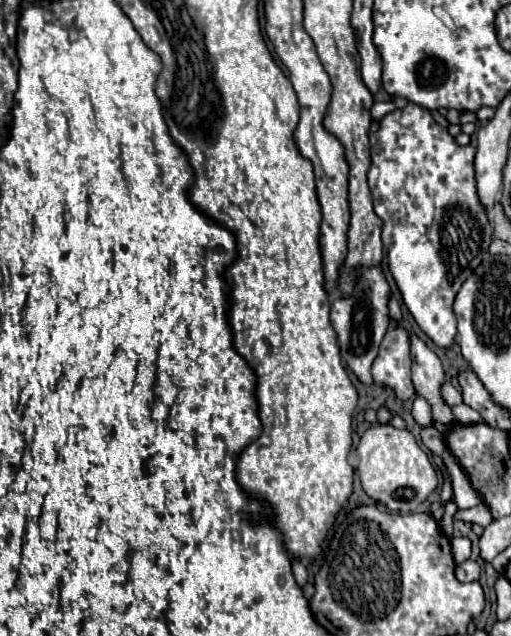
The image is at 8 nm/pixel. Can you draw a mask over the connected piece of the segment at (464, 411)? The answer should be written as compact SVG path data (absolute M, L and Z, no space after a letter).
M464 403L452 407L452 413L454 413L456 421L458 421L458 423L464 423L464 425L468 425L468 423L480 423L480 421L482 421L480 413L474 411L474 409L470 409L470 407L464 405Z

